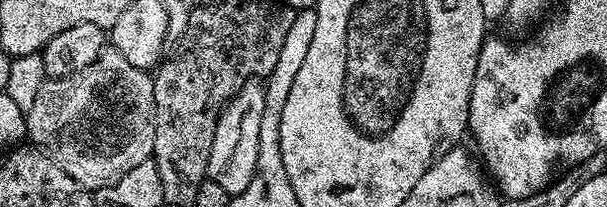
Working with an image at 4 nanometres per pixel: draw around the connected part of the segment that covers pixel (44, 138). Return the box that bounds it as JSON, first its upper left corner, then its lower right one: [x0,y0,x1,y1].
[26,49,156,189]

